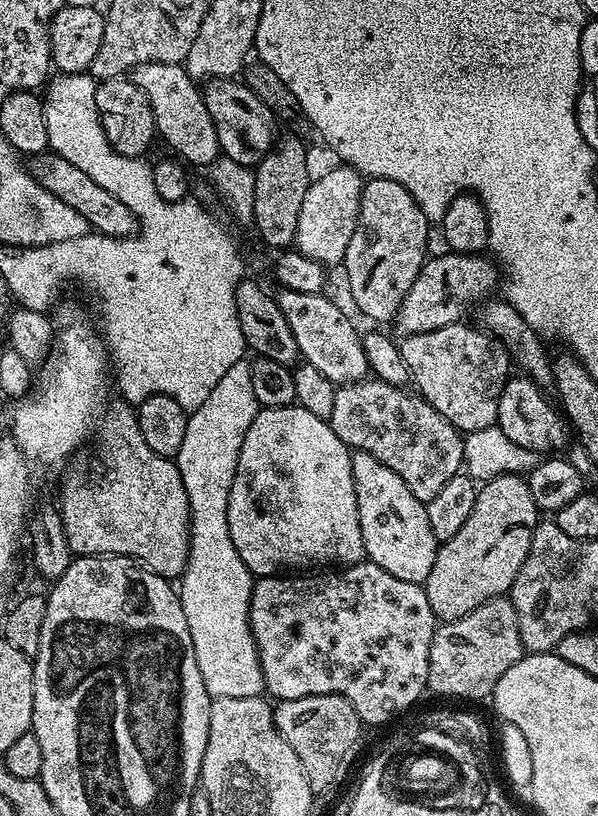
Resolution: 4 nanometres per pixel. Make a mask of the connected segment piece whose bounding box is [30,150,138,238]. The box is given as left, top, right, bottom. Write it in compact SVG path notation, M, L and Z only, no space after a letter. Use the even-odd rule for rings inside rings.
M51 150L42 152L31 161L30 171L43 188L50 190L50 194L62 198L66 206L78 210L78 214L82 214L82 218L88 220L89 229L101 232L103 236L114 238L136 235L138 231L136 215L130 210L130 206L124 205L113 189L98 186L98 182L94 182L90 174L78 170L78 166L74 166L71 158L57 156Z

